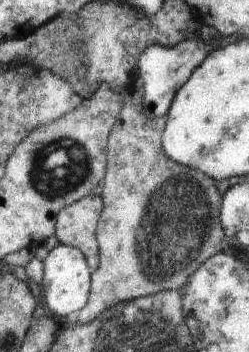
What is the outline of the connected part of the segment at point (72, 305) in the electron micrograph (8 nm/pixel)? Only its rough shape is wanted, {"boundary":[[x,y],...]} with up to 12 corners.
{"boundary":[[59,244],[44,262],[47,312],[86,306],[89,271],[79,248]]}

